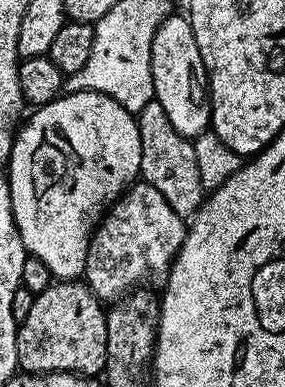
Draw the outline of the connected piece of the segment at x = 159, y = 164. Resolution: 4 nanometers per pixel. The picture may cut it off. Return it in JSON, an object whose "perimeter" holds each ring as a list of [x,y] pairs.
{"perimeter":[[[156,99],[146,103],[141,113],[136,114],[139,127],[139,147],[141,148],[140,180],[146,181],[167,203],[171,203],[171,211],[183,219],[192,218],[201,208],[207,191],[199,179],[199,166],[195,164],[195,147],[192,140],[179,131],[167,119],[167,111]]]}

